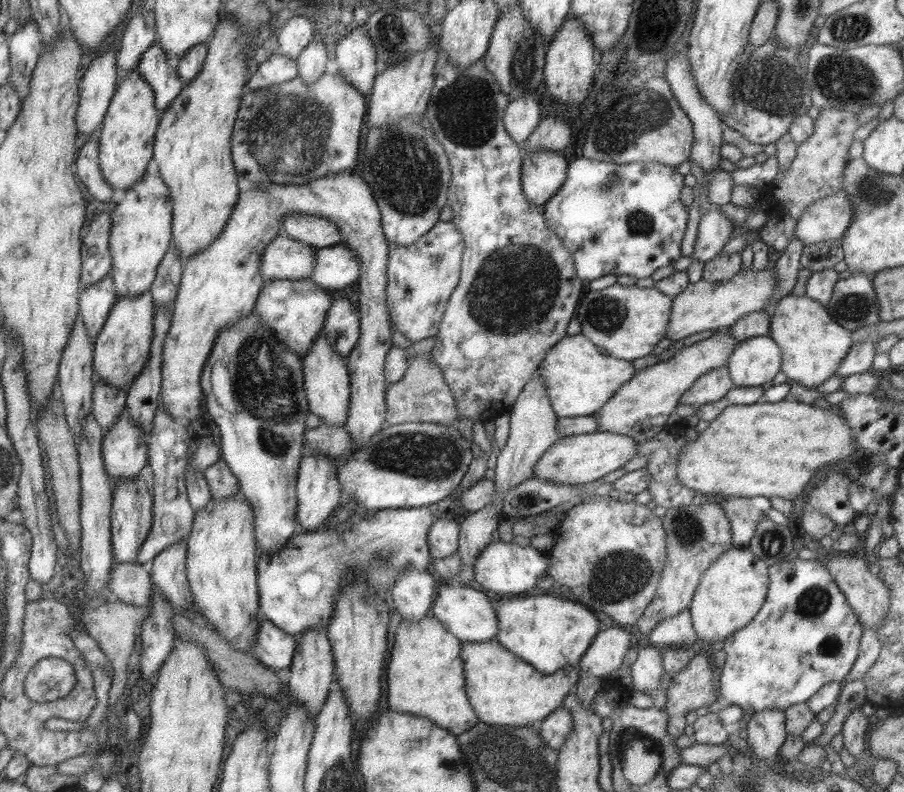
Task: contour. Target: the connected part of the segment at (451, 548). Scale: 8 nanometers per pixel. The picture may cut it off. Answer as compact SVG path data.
M436 519L428 529L428 545L434 560L448 558L459 550L460 525L454 519Z

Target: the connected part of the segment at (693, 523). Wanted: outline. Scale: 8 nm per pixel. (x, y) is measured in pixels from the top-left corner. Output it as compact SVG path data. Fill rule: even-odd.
M720 503L669 508L662 518L666 531L666 567L652 603L637 621L640 632L649 634L651 628L664 618L672 618L682 610L690 608L695 589L700 584L702 574L718 560L726 550L733 547L733 532L730 519Z

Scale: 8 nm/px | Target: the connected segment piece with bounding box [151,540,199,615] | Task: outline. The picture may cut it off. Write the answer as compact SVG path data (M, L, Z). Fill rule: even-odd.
M185 540L178 542L178 544L168 545L168 548L164 552L160 552L153 559L154 566L151 571L152 583L166 595L166 598L169 600L168 604L172 604L172 608L177 613L182 615L182 612L186 612L186 610L196 610L196 614L199 614L186 574L186 556Z

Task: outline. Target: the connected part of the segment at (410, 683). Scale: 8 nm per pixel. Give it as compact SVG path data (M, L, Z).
M430 614L420 622L402 620L398 625L394 646L390 652L390 662L386 666L386 686L388 686L388 708L398 712L410 712L433 720L438 726L452 734L460 734L479 721L466 694L466 675L460 656L461 640L454 636L442 623Z

